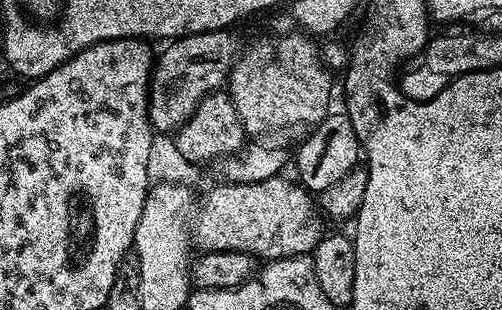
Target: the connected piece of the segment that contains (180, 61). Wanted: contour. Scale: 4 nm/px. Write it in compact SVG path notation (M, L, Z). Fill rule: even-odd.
M230 29L214 30L190 34L174 39L163 50L163 55L153 62L149 97L147 99L147 118L152 131L174 131L187 121L191 113L199 107L205 96L216 93L226 83L235 59L241 53L239 38Z

